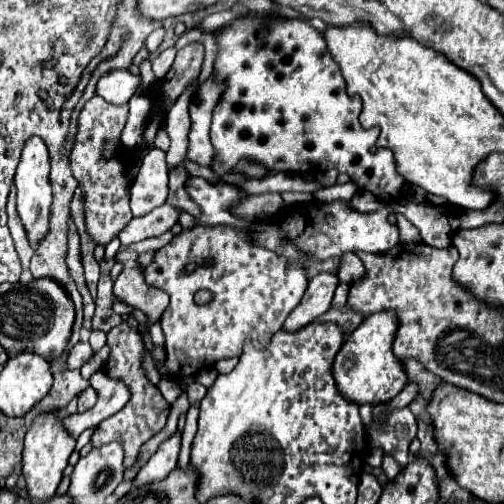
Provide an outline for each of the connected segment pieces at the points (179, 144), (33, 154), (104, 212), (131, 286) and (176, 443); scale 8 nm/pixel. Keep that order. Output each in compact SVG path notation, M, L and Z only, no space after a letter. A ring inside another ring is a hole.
M196 82L184 90L184 94L176 100L176 104L170 108L170 114L164 120L164 130L170 136L170 150L168 150L168 164L180 166L186 160L186 150L188 150L188 130L190 130L190 96L196 88Z
M36 136L28 138L28 142L24 144L24 150L22 150L22 158L20 158L16 176L14 176L14 184L18 190L18 214L22 218L22 224L28 232L32 246L36 246L48 232L48 216L50 216L50 204L52 204L52 188L50 188L48 172L50 172L50 158L48 158L46 144L40 142L40 138L36 138Z
M92 96L82 112L78 114L78 130L74 138L74 146L70 152L70 170L72 176L84 188L84 222L86 232L90 234L96 246L108 246L112 238L116 238L122 228L130 222L132 212L128 206L130 180L128 174L134 166L134 150L126 150L122 144L122 130L128 120L128 104L112 106L104 102L100 96ZM106 142L116 142L116 154L112 158L104 158Z
M124 266L122 274L118 276L118 280L114 282L114 298L132 306L132 308L138 308L146 314L148 322L146 322L146 330L160 320L162 312L166 310L168 306L168 294L158 290L158 288L152 288L144 282L144 276L142 276L142 268L138 266Z
M176 432L170 440L166 440L158 452L140 468L140 472L134 478L132 488L138 490L140 486L150 486L152 482L160 482L160 478L166 478L174 468L180 452L180 434Z

